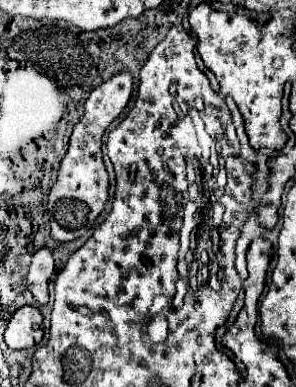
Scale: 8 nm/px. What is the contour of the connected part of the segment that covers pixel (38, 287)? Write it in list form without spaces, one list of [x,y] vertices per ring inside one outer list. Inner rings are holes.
[[[40,248],[38,252],[34,252],[26,280],[28,280],[28,290],[32,292],[38,304],[48,302],[48,280],[52,272],[54,272],[52,252],[48,248]]]

